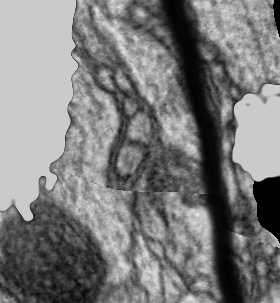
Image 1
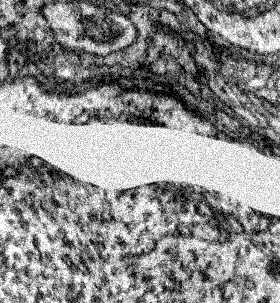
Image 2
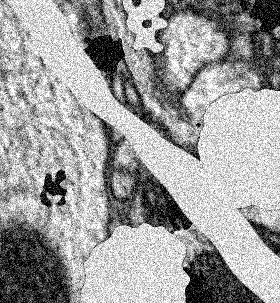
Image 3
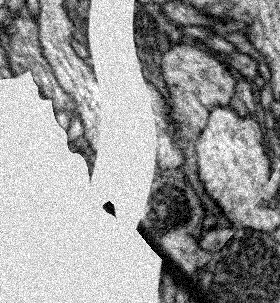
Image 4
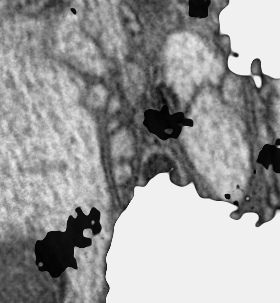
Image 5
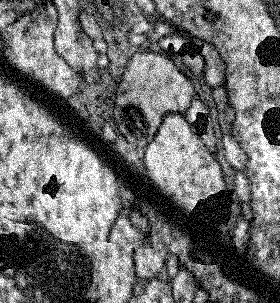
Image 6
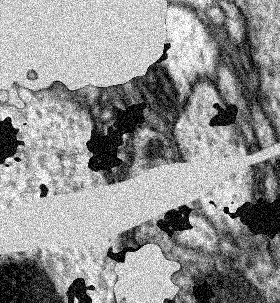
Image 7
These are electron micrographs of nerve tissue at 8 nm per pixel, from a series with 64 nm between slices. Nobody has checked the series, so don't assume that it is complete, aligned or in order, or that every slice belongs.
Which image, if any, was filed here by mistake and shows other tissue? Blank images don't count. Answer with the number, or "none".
2

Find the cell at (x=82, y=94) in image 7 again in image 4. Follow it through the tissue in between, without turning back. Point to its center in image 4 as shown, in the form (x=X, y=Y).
(x=63, y=117)

